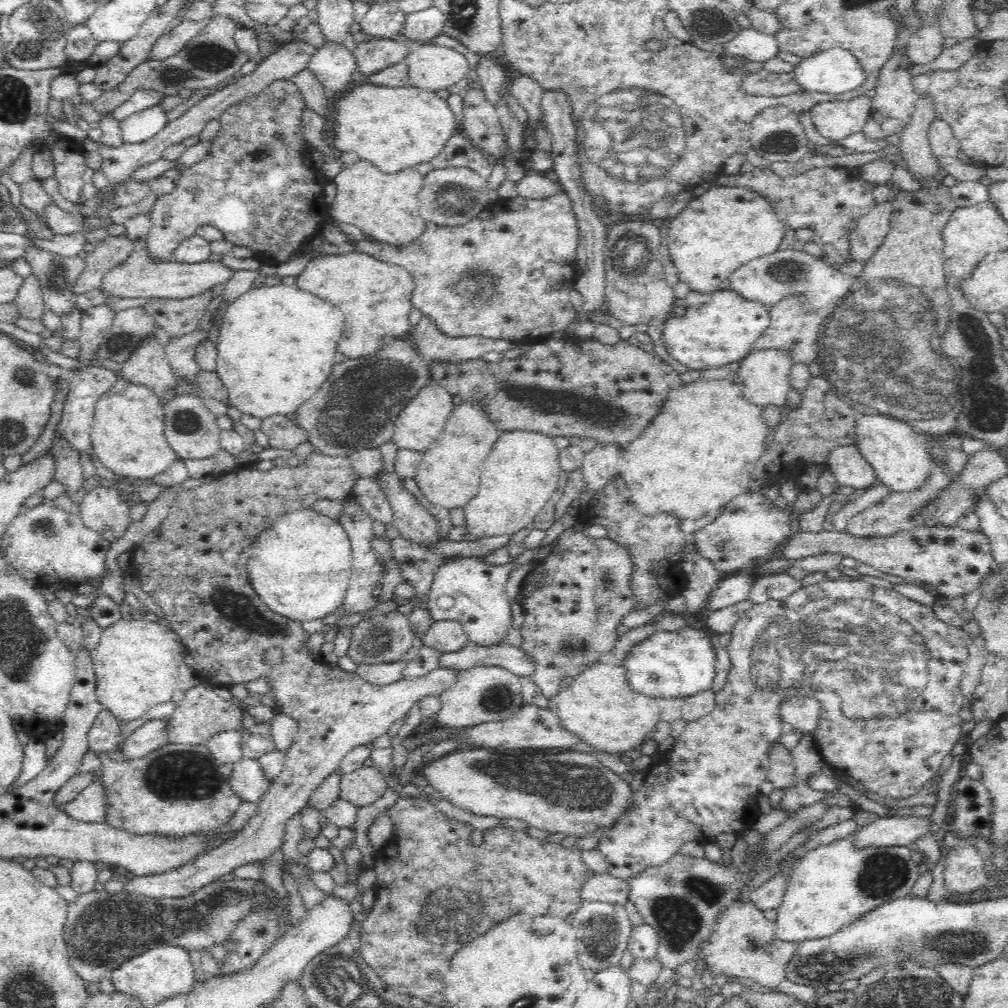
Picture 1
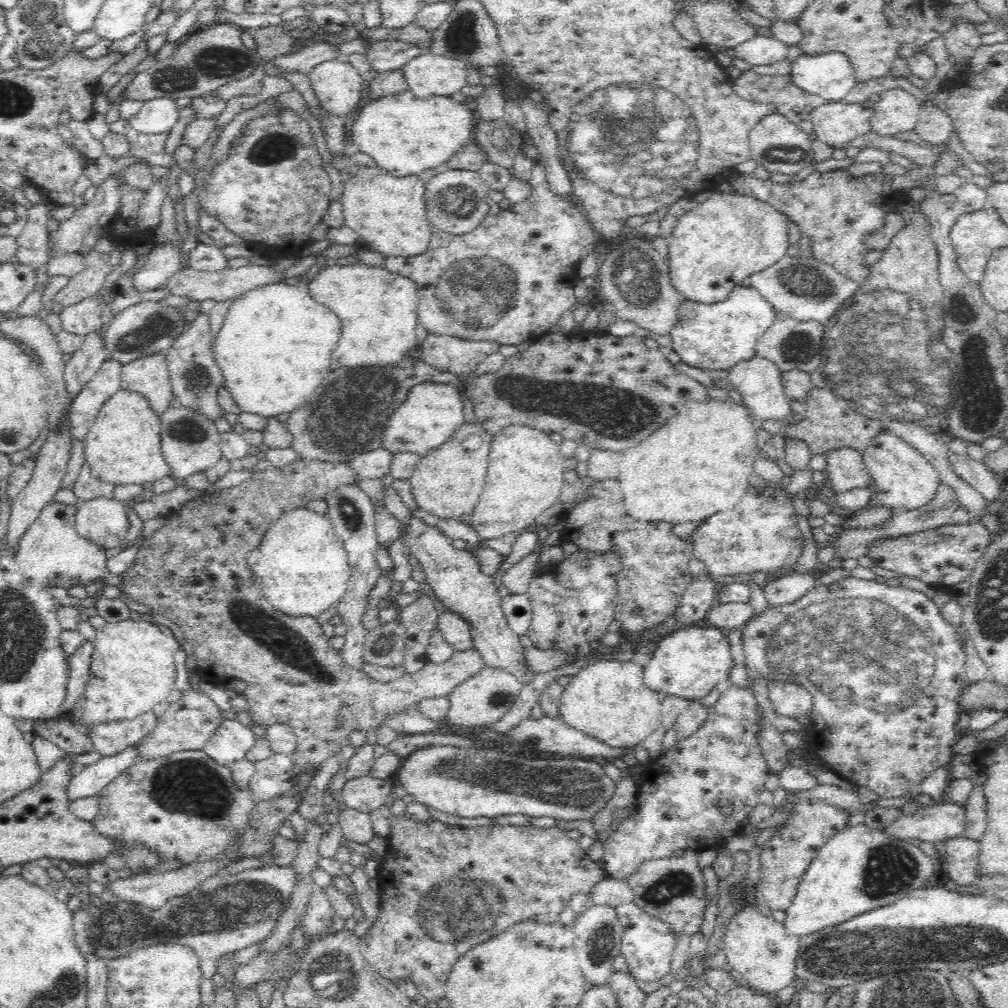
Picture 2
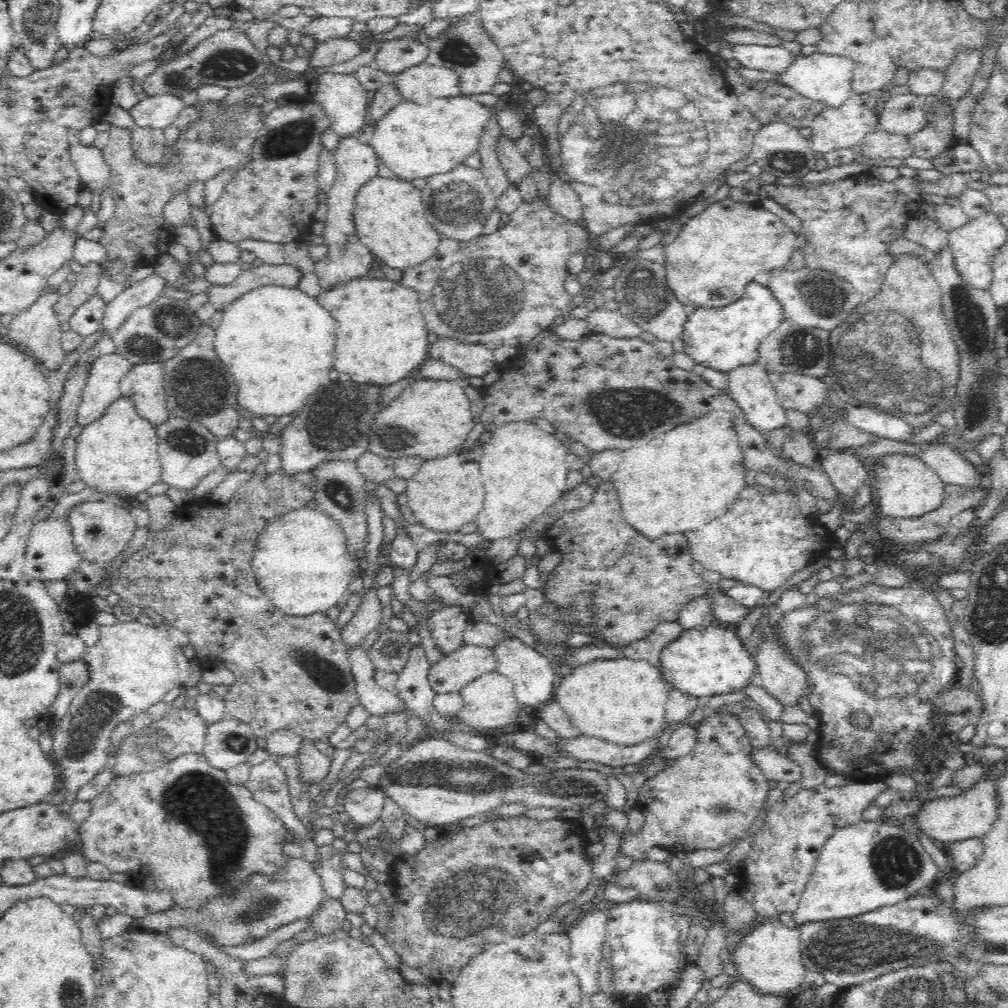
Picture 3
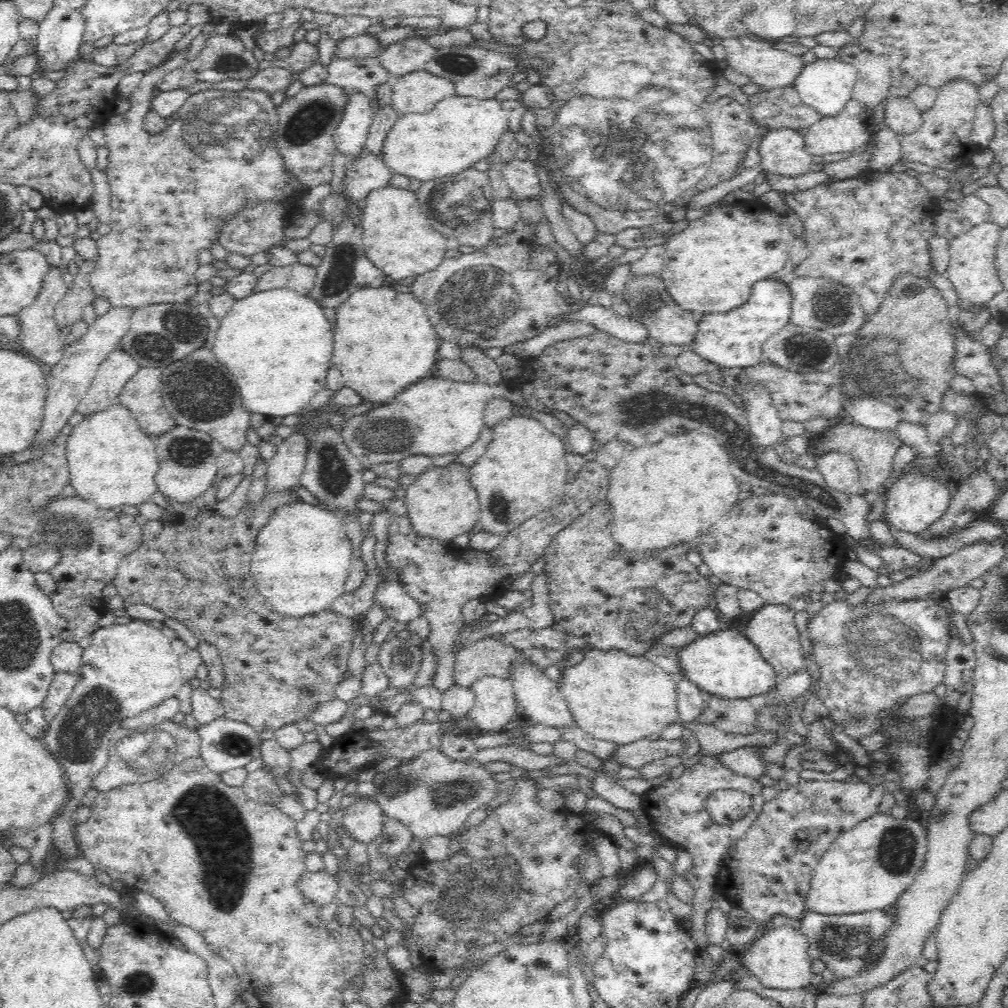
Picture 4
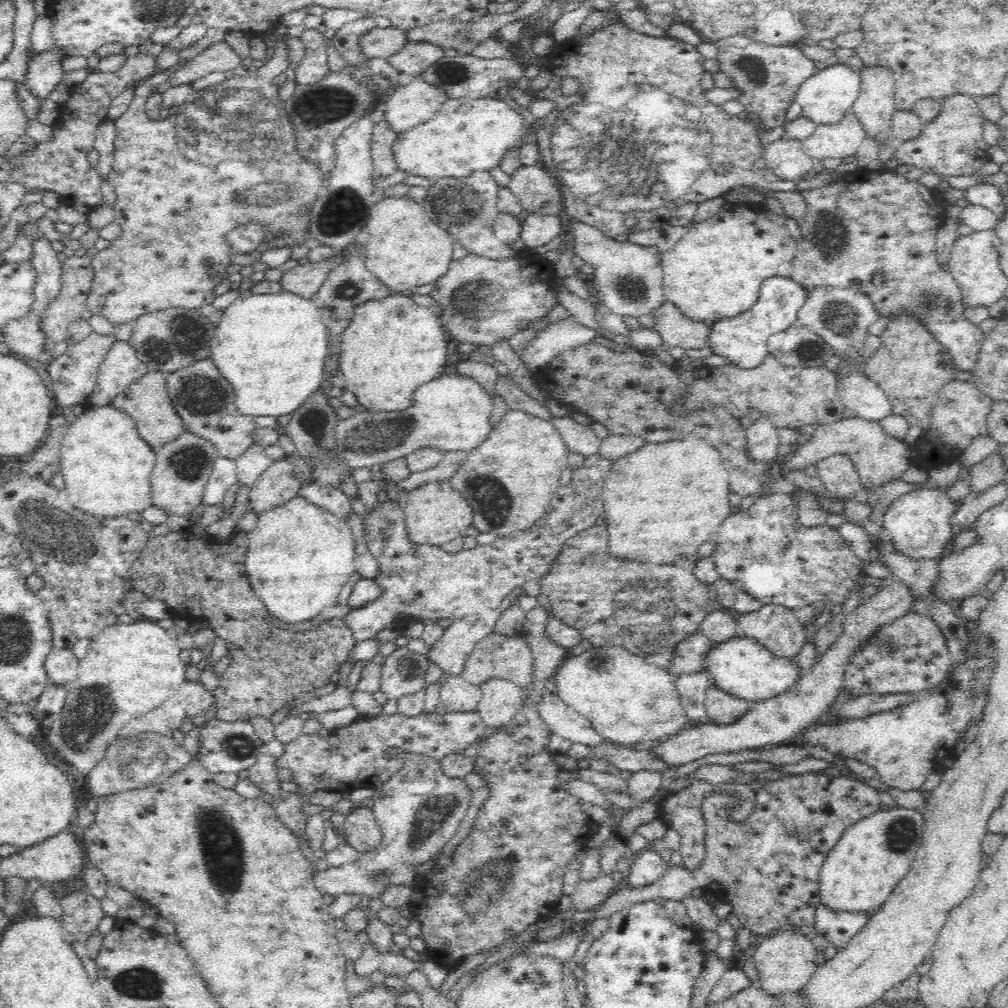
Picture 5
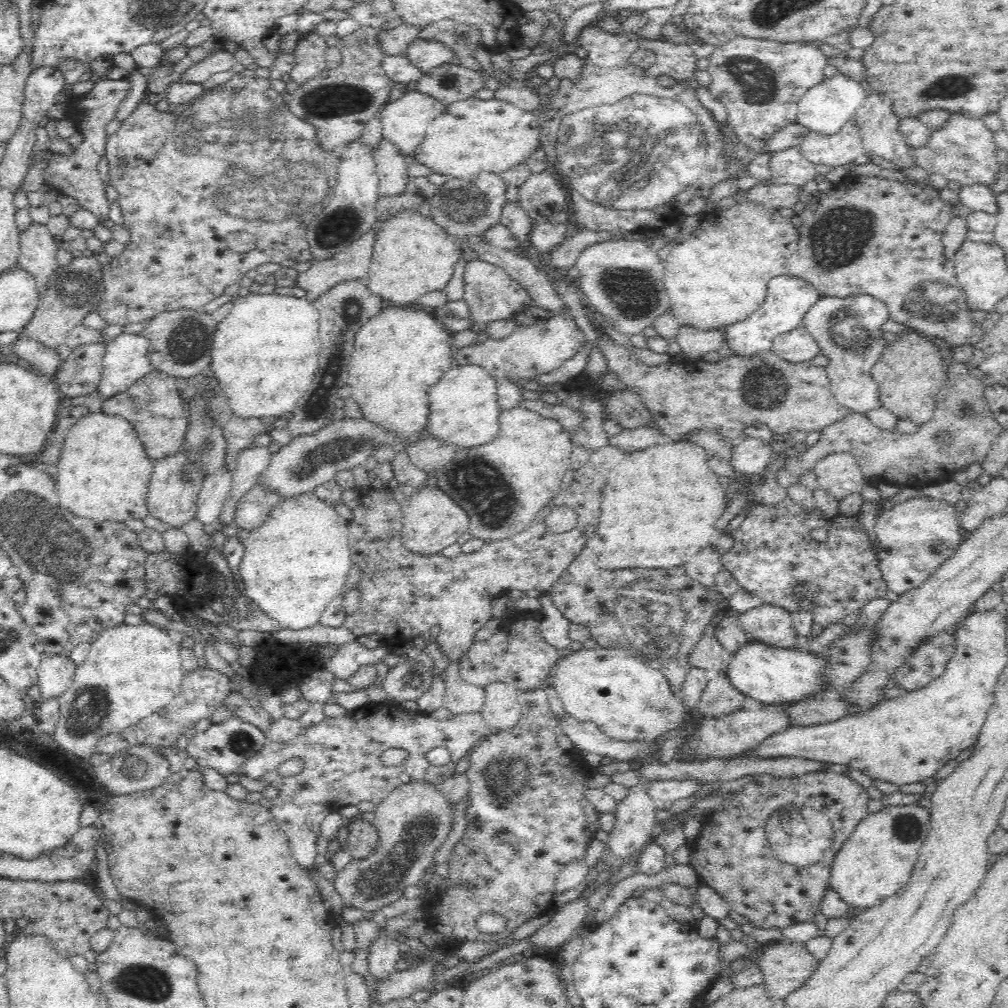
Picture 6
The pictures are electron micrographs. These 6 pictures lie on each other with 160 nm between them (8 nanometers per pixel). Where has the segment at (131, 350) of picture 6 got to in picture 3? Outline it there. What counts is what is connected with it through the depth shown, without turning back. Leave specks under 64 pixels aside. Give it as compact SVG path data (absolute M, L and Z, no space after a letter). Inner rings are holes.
M117 353L94 360L77 410L77 423L80 426L84 428L104 416L110 404L123 397L120 382L132 366L130 361Z

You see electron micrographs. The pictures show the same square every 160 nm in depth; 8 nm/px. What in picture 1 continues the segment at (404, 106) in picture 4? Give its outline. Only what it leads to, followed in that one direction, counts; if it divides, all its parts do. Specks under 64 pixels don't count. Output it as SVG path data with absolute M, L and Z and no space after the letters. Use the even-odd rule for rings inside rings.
M420 44L406 55L409 86L428 91L447 90L468 77L469 62L464 55L446 46Z

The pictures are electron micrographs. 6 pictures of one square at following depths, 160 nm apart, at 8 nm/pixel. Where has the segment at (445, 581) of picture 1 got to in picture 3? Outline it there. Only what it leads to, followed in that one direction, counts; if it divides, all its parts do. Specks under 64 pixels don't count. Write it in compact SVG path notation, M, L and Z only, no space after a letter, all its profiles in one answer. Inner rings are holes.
M506 638L494 646L498 671L514 684L514 693L519 706L539 712L539 709L554 700L554 688L559 681L557 667L553 661L517 638Z

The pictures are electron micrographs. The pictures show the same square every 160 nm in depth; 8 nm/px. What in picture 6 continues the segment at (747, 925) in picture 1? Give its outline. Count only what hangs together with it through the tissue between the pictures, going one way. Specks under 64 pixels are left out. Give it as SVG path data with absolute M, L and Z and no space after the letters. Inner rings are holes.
M787 941L768 944L757 964L762 969L766 995L785 1000L812 976L819 961L810 954L805 943Z

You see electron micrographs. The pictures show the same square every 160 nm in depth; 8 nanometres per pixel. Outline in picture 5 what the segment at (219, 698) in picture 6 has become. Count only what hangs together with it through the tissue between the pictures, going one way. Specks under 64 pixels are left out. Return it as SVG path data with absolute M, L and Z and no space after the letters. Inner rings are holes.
M188 680L182 684L181 688L172 698L166 700L166 702L162 704L162 708L156 708L156 710L144 714L142 718L136 718L136 720L128 722L122 730L117 731L117 736L114 738L113 742L117 742L116 740L120 738L127 739L130 736L136 736L136 734L140 734L140 732L154 732L164 736L172 736L172 734L176 732L176 729L180 728L186 716L191 717L193 720L196 714L204 712L204 710L207 709L213 710L214 707L212 704L214 702L215 696L205 688L202 682L190 682L190 680Z

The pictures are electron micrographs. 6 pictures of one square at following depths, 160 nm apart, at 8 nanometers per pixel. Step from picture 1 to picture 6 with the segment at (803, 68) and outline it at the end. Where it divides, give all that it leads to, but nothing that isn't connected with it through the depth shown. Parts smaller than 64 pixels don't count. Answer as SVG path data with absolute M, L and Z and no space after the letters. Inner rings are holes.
M842 74L827 79L810 88L806 95L799 101L797 124L800 124L808 131L831 136L840 132L842 128L853 118L858 108L861 108L866 101L867 95L862 86Z

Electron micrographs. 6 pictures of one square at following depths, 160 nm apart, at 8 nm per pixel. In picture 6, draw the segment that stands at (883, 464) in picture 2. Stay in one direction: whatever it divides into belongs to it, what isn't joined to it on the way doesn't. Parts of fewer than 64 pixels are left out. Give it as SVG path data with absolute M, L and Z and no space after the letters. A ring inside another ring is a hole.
M910 498L893 508L882 510L877 516L875 533L880 543L879 570L887 585L887 591L902 595L919 588L942 563L958 551L966 533L959 523L958 513L946 501Z

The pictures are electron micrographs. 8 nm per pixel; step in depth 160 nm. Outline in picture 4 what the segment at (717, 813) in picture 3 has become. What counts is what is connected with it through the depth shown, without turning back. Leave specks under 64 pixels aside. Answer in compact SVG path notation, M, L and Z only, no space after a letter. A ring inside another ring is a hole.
M717 755L702 756L700 760L686 768L685 772L678 778L667 780L663 785L652 788L641 794L641 809L647 815L652 831L657 833L661 841L670 843L674 846L680 846L684 849L694 861L694 865L683 875L686 880L694 886L693 907L691 907L691 929L688 933L691 935L694 944L701 951L709 945L706 930L706 913L716 907L714 901L715 884L723 856L734 848L736 841L743 839L746 832L750 830L762 810L764 796L762 788L764 786L757 778L750 776L740 776L731 770L728 770L717 759ZM722 789L732 789L745 792L752 796L752 806L750 812L747 812L739 821L737 826L713 825L709 812L705 809L706 797L714 791Z

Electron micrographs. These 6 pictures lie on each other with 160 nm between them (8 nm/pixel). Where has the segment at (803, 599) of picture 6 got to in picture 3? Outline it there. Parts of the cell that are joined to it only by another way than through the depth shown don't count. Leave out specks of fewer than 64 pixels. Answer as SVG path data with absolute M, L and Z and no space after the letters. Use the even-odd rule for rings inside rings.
M747 486L742 489L726 514L711 520L702 528L685 532L694 561L702 564L705 570L720 573L722 579L732 579L744 585L756 586L766 595L778 591L794 574L804 570L809 564L824 561L827 554L826 544L830 545L837 541L835 533L818 519L802 516L796 502L796 494L793 491L776 493L770 492L770 489Z

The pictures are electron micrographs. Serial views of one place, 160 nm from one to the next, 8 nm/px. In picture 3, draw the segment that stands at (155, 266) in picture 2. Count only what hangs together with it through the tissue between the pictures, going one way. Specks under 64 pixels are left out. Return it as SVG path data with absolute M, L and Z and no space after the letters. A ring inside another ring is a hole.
M156 273L130 284L106 305L99 330L107 334L106 338L111 338L134 310L162 297L165 287L166 280Z

